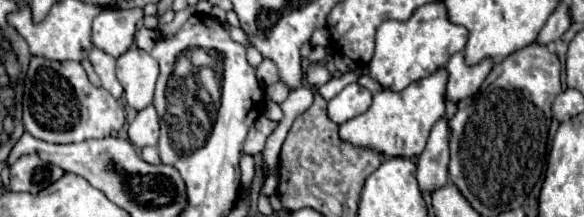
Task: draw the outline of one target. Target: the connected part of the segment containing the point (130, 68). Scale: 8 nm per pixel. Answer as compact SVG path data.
M130 47L124 55L118 57L116 75L126 91L126 103L132 109L140 111L152 103L158 79L158 65L146 51Z

